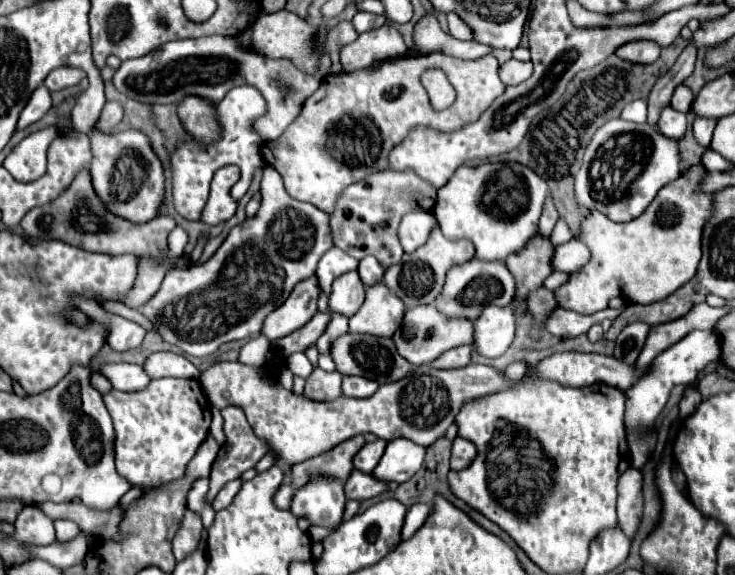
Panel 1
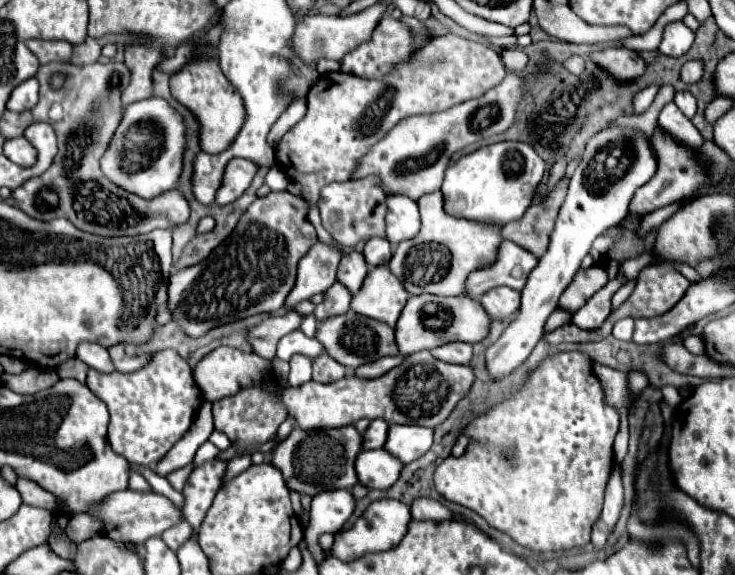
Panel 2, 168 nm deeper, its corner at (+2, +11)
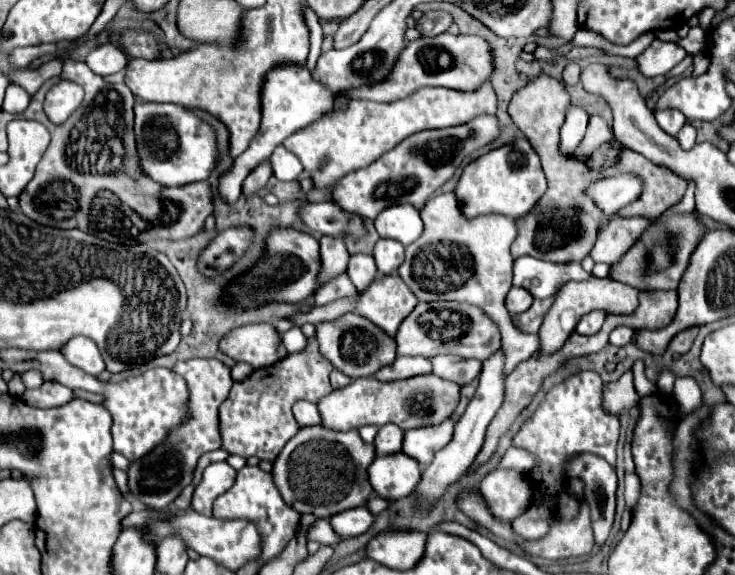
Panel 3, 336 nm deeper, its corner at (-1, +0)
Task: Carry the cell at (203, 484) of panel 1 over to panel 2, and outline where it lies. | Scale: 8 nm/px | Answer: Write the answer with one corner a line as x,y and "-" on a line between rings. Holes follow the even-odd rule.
130,464
130,466
131,470
134,469
140,474
143,474
154,492
164,495
172,502
175,502
177,508
183,508
183,506
185,506
185,496
183,496
181,492
174,490
165,477
155,474
150,468
144,466
139,466
137,464

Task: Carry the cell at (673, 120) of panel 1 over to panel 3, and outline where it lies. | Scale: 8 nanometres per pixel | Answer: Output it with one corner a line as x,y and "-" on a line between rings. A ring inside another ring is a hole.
676,109
654,111
654,115
656,115
658,125
660,125
668,135
676,135
676,133
684,127
684,123
686,123
686,117
684,117
680,111
676,111

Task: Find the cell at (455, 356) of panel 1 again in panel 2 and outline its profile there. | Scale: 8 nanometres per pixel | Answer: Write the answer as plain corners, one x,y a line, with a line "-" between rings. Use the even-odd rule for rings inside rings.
449,342
439,348
433,348
431,354
437,360
449,362
449,364
469,364
471,360
471,346
465,342

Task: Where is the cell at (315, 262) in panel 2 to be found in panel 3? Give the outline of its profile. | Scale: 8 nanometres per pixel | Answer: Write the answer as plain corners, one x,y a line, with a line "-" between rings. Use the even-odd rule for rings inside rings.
322,237
320,239
320,255
322,255
322,269
320,269
320,283
328,283
332,277
340,275
348,267
348,249
344,239
340,237

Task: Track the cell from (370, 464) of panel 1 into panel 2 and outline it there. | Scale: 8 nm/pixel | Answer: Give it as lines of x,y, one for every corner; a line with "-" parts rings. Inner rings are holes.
373,420
363,434
363,450
383,448
383,444
387,440
387,428
389,428
389,424
385,420

